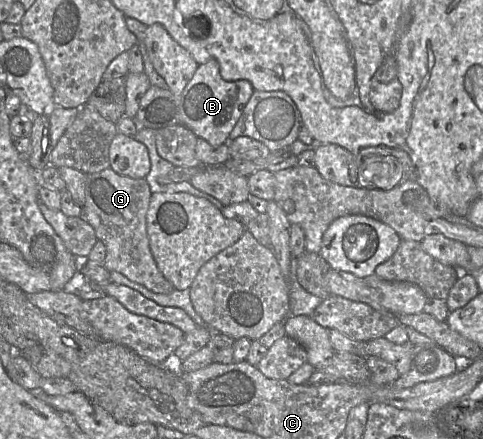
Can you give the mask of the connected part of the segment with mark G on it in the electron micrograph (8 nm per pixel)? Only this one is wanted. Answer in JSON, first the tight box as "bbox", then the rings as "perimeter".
{"bbox":[82,167,175,294],"perimeter":[[[110,167],[86,175],[82,218],[94,229],[106,248],[103,262],[109,272],[116,271],[157,294],[169,294],[175,288],[159,271],[152,256],[146,229],[146,215],[152,192],[145,178],[122,176]]]}

